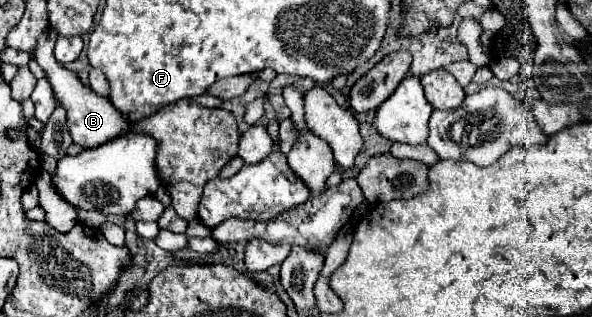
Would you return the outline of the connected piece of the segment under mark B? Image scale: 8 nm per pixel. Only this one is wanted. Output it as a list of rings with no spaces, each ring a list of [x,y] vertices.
[[[48,28],[48,30],[38,38],[38,46],[36,46],[36,50],[34,50],[34,58],[36,58],[36,62],[40,64],[40,68],[46,72],[46,80],[50,82],[58,104],[62,104],[62,108],[66,108],[68,130],[70,130],[72,140],[74,140],[76,144],[80,144],[82,148],[94,148],[94,146],[100,146],[100,144],[104,144],[104,142],[120,136],[120,134],[128,128],[126,118],[114,108],[114,104],[110,104],[108,98],[98,96],[90,86],[84,86],[84,84],[80,82],[78,74],[70,72],[70,70],[64,68],[58,60],[54,60],[52,48],[54,48],[56,36],[58,36],[58,34],[54,32],[54,28]]]

